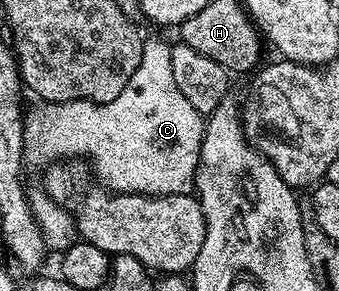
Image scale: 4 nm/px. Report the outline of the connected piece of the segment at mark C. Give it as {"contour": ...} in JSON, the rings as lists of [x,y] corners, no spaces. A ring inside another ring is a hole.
{"contour":[[[146,38],[143,42],[143,57],[139,61],[139,69],[135,69],[135,73],[131,73],[131,81],[127,81],[127,85],[123,89],[123,93],[119,93],[119,97],[115,97],[111,101],[107,101],[106,103],[92,103],[89,99],[76,99],[75,101],[63,101],[62,103],[47,103],[42,102],[40,105],[41,107],[37,107],[34,109],[33,112],[28,112],[27,115],[27,122],[24,124],[25,128],[25,142],[31,148],[31,155],[33,153],[34,157],[37,159],[49,159],[47,161],[69,161],[72,160],[74,157],[81,157],[77,155],[86,155],[87,158],[93,162],[93,171],[92,174],[96,176],[98,175],[100,186],[108,189],[110,192],[113,193],[120,193],[122,195],[188,195],[190,192],[194,190],[195,187],[195,180],[197,177],[197,162],[201,160],[201,142],[203,141],[203,137],[205,136],[205,119],[203,116],[198,113],[196,109],[190,103],[187,102],[187,97],[183,97],[183,93],[179,93],[179,85],[175,85],[175,76],[173,74],[173,70],[171,69],[171,53],[173,52],[172,46],[167,42],[164,43],[161,39],[149,39]]]}

